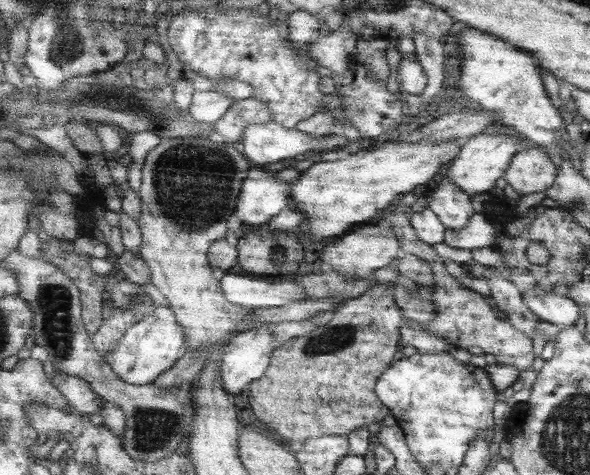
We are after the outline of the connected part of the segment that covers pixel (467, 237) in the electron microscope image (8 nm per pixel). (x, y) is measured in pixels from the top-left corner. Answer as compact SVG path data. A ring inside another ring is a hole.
M474 212L466 226L458 230L445 229L443 242L456 250L476 250L493 247L496 242L494 226L486 220L482 212Z

